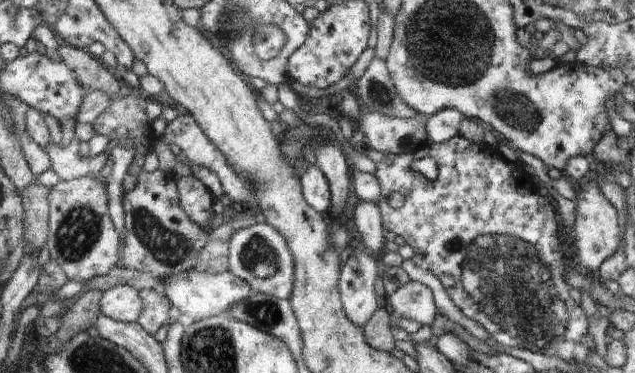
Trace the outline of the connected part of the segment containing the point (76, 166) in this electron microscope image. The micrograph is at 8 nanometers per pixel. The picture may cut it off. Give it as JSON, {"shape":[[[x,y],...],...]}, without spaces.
{"shape":[[[74,136],[66,147],[57,146],[52,141],[45,145],[46,153],[51,161],[51,168],[61,180],[71,180],[88,173],[98,173],[108,163],[111,156],[116,157],[117,155],[117,149],[115,150],[109,145],[110,150],[106,148],[98,155],[85,158],[79,152],[80,142]]]}

